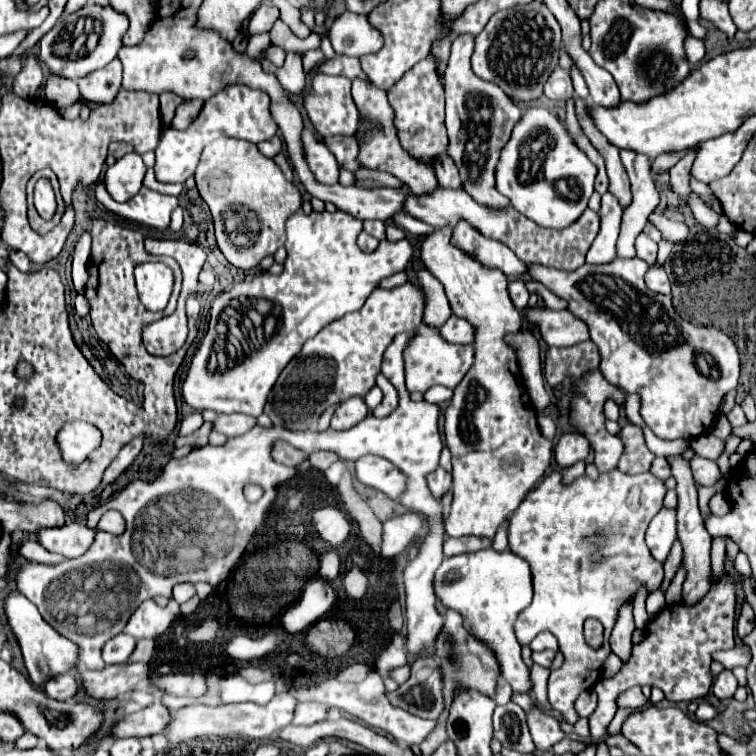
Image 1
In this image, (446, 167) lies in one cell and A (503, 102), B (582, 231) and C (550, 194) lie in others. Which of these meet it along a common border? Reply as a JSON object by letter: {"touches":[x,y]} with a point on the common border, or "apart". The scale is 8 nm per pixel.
{"A":{"touches":[457,169]},"B":{"touches":[450,188]},"C":"apart"}

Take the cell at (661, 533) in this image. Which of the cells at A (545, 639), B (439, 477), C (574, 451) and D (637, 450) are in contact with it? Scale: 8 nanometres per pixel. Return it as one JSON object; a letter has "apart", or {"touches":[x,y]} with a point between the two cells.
{"A":"apart","B":"apart","C":"apart","D":"apart"}

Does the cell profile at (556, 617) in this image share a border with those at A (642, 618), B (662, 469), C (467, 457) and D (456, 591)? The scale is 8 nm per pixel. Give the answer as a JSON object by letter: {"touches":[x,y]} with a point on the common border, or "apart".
{"A":{"touches":[637,591]},"B":{"touches":[656,476]},"C":{"touches":[527,494]},"D":{"touches":[532,593]}}

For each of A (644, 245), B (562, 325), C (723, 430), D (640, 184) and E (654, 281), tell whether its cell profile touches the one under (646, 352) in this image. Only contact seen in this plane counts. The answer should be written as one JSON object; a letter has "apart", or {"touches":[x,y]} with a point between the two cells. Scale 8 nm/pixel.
{"A":{"touches":[644,260]},"B":{"touches":[581,321]},"C":{"touches":[714,421]},"D":{"touches":[627,256]},"E":{"touches":[649,288]}}

